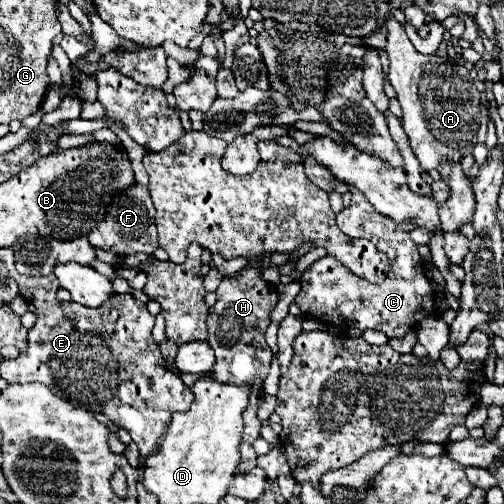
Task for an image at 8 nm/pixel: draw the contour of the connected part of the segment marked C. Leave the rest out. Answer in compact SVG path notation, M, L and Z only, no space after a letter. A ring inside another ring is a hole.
M350 187L350 193L352 193L352 205L350 207L344 207L338 215L336 215L336 225L340 227L340 231L344 233L344 231L348 231L348 233L352 233L352 237L366 237L368 241L372 241L374 245L380 245L380 249L384 249L386 251L386 255L388 255L388 261L390 261L390 271L388 271L388 275L386 275L386 279L382 281L382 283L368 283L368 281L364 281L364 279L360 279L358 275L354 275L348 267L344 267L340 261L336 261L336 259L332 259L330 255L326 255L326 257L322 257L322 259L318 259L318 261L314 261L306 271L304 271L304 275L302 275L302 279L300 279L300 285L302 285L302 289L300 289L300 293L296 295L296 299L294 299L294 303L300 307L300 311L304 313L304 315L308 315L308 317L314 317L314 319L318 319L318 321L324 321L324 323L330 323L330 325L336 325L336 327L358 327L358 329L374 329L374 331L382 331L382 333L386 333L388 337L404 337L410 329L414 329L414 327L418 327L420 325L420 321L422 319L426 319L428 315L432 315L432 311L436 311L434 309L434 291L432 291L432 285L430 285L430 281L424 277L424 265L422 265L422 259L420 259L420 253L418 253L418 247L416 247L416 243L408 237L408 233L410 233L410 229L412 229L412 223L402 223L402 225L394 225L392 223L392 219L388 219L388 217L384 217L384 215L380 215L370 203L368 203L368 199L364 199L364 195L360 195L358 191L352 191L352 187Z

